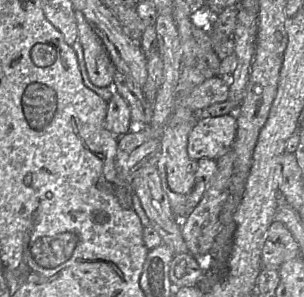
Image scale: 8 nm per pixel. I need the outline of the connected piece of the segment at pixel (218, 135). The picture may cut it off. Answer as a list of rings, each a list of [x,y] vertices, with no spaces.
[[[236,115],[199,119],[188,134],[187,153],[191,159],[217,159],[232,149],[237,131]]]

